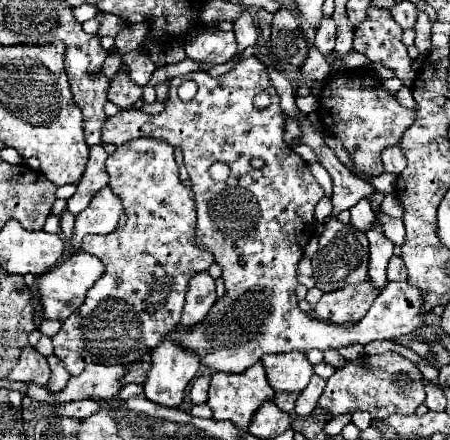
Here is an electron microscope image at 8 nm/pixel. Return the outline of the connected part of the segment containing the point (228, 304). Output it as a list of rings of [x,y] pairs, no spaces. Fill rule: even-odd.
[[[247,57],[247,59],[239,61],[235,69],[231,69],[229,73],[219,75],[219,77],[211,77],[207,71],[195,71],[195,73],[189,73],[189,75],[183,75],[183,77],[167,79],[167,85],[169,85],[169,97],[167,97],[167,101],[165,101],[165,111],[163,111],[163,113],[159,113],[159,115],[149,115],[149,113],[135,111],[135,109],[131,109],[131,111],[119,111],[117,115],[107,117],[107,121],[105,121],[105,125],[103,125],[103,143],[123,145],[123,143],[129,143],[129,139],[137,139],[137,137],[147,135],[147,137],[165,139],[167,143],[171,143],[171,145],[175,145],[175,147],[181,147],[181,151],[183,151],[185,167],[187,167],[187,173],[189,173],[189,177],[191,177],[191,189],[193,189],[193,193],[195,193],[195,203],[197,203],[197,231],[199,231],[199,237],[201,237],[201,239],[199,239],[199,245],[201,245],[201,247],[207,247],[207,249],[215,255],[215,261],[221,265],[221,269],[223,269],[223,275],[221,275],[221,277],[223,277],[223,281],[225,281],[227,293],[225,293],[223,299],[219,299],[219,301],[215,303],[213,311],[209,311],[207,319],[205,319],[199,327],[193,327],[193,329],[187,329],[187,331],[179,331],[179,333],[175,335],[175,339],[183,341],[183,345],[185,345],[187,349],[197,351],[197,353],[201,355],[201,361],[203,361],[207,367],[211,367],[211,369],[215,369],[215,371],[225,371],[225,373],[241,373],[241,371],[245,371],[247,367],[255,365],[265,353],[285,353],[285,351],[293,351],[293,349],[299,349],[299,351],[305,353],[305,351],[309,351],[309,349],[321,349],[321,351],[325,351],[325,349],[339,349],[339,347],[345,347],[345,345],[351,345],[351,343],[361,343],[361,345],[365,345],[365,343],[375,341],[375,339],[397,339],[397,337],[401,337],[401,335],[415,333],[415,331],[419,331],[419,329],[425,325],[425,309],[423,309],[423,303],[425,303],[425,301],[423,301],[423,295],[421,295],[421,291],[417,291],[417,287],[413,287],[413,285],[407,283],[407,281],[403,281],[403,283],[387,283],[387,285],[383,287],[383,291],[379,293],[379,297],[375,299],[375,303],[371,305],[371,309],[367,311],[367,315],[365,315],[359,323],[349,325],[349,327],[333,325],[333,323],[323,323],[323,321],[319,321],[319,319],[315,319],[315,317],[311,317],[309,313],[303,313],[303,311],[299,309],[297,297],[295,297],[295,287],[297,287],[295,267],[297,267],[297,263],[299,263],[299,259],[301,259],[301,255],[303,255],[303,249],[305,249],[307,241],[315,235],[313,209],[315,209],[317,201],[323,197],[323,189],[321,189],[321,185],[315,181],[315,177],[311,175],[309,165],[301,159],[301,155],[297,155],[295,151],[291,151],[293,147],[287,145],[285,139],[283,139],[283,135],[285,135],[285,119],[283,119],[283,111],[281,111],[281,107],[279,107],[279,95],[277,95],[275,89],[271,87],[269,77],[267,77],[267,67],[265,67],[265,63],[263,63],[261,59],[257,59],[257,57]],[[187,79],[191,79],[191,81],[197,83],[197,85],[199,85],[199,91],[197,91],[197,95],[195,95],[191,101],[181,101],[181,99],[177,97],[177,89],[179,89],[179,85],[181,85],[183,81],[187,81]],[[261,91],[269,93],[269,97],[271,97],[271,105],[269,105],[267,109],[257,109],[257,107],[253,105],[255,95],[261,93]],[[253,157],[261,157],[261,159],[265,161],[265,165],[263,165],[261,169],[251,167],[251,159],[253,159]],[[213,161],[225,161],[225,163],[231,167],[231,177],[229,177],[225,183],[215,183],[215,181],[209,177],[209,165],[211,165]]]

